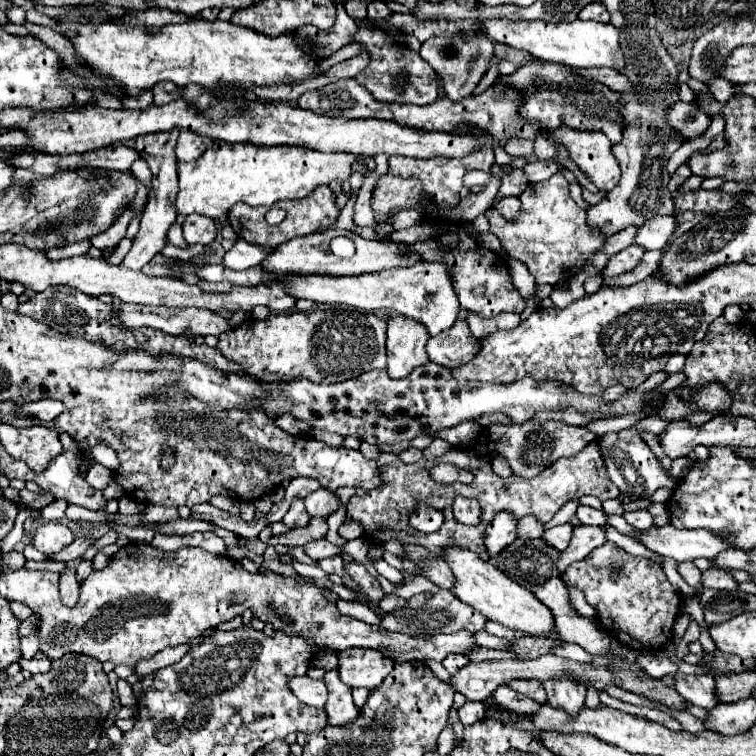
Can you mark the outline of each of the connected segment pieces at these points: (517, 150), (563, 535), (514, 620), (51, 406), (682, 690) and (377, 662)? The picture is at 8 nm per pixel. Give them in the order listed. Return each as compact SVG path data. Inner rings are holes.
M510 138L506 144L504 144L504 150L516 158L516 156L526 156L530 154L532 150L532 142L530 140L518 140L518 138Z
M562 524L562 526L554 526L550 530L544 532L542 540L546 540L546 544L550 544L552 548L558 548L558 552L566 550L572 538L572 526L570 524Z
M450 546L450 548L442 550L442 558L446 560L446 564L450 566L452 576L454 576L452 592L462 602L466 602L472 608L476 608L478 612L482 612L488 620L504 624L504 626L514 628L514 630L528 632L528 634L542 634L542 632L554 630L552 612L530 590L514 584L504 572L494 568L490 562L480 560L478 554L466 550L466 548Z
M40 400L32 404L24 404L16 416L32 416L38 420L54 420L64 410L62 402L56 400Z
M674 674L674 690L694 706L712 710L718 706L716 694L714 694L714 678L710 674L702 676L688 676L688 674Z
M348 648L346 652L338 652L338 674L344 684L350 684L350 688L374 690L392 672L392 668L394 668L394 662L386 656L382 656L382 652L378 652L378 650Z

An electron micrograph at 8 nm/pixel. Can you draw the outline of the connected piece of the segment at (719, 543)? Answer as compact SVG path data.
M654 526L648 528L644 532L634 530L634 538L644 544L648 550L660 554L660 556L668 556L674 558L676 562L684 562L684 560L696 560L700 556L714 560L714 556L720 550L730 548L726 540L722 540L718 534L714 532L706 532L706 530L678 530L674 526Z

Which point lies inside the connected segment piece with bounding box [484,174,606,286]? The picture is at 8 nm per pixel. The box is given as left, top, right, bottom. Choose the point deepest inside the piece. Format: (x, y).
(550, 235)

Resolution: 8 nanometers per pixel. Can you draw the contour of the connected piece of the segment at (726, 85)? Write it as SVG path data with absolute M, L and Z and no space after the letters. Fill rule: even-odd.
M714 78L712 82L706 82L706 86L710 88L710 92L714 94L714 98L724 104L726 100L730 100L734 96L734 84L722 80L722 78Z

